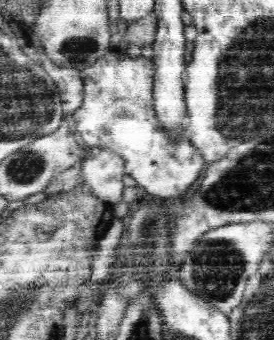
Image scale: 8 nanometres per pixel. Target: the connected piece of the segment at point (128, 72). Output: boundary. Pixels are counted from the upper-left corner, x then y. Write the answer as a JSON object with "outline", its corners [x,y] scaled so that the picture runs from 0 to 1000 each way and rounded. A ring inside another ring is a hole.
{"outline":[[[398,156],[369,168],[361,179],[292,212],[292,232],[310,247],[310,288],[303,312],[274,324],[263,344],[274,382],[299,400],[318,438],[358,429],[365,441],[423,444],[442,465],[453,465],[456,512],[496,529],[496,550],[518,550],[540,571],[569,571],[573,579],[661,588],[701,568],[701,559],[715,559],[715,547],[730,547],[730,526],[745,524],[748,512],[748,474],[704,435],[675,388],[646,424],[646,415],[602,391],[577,365],[558,300],[558,194],[551,176],[518,162],[474,171]]]}

